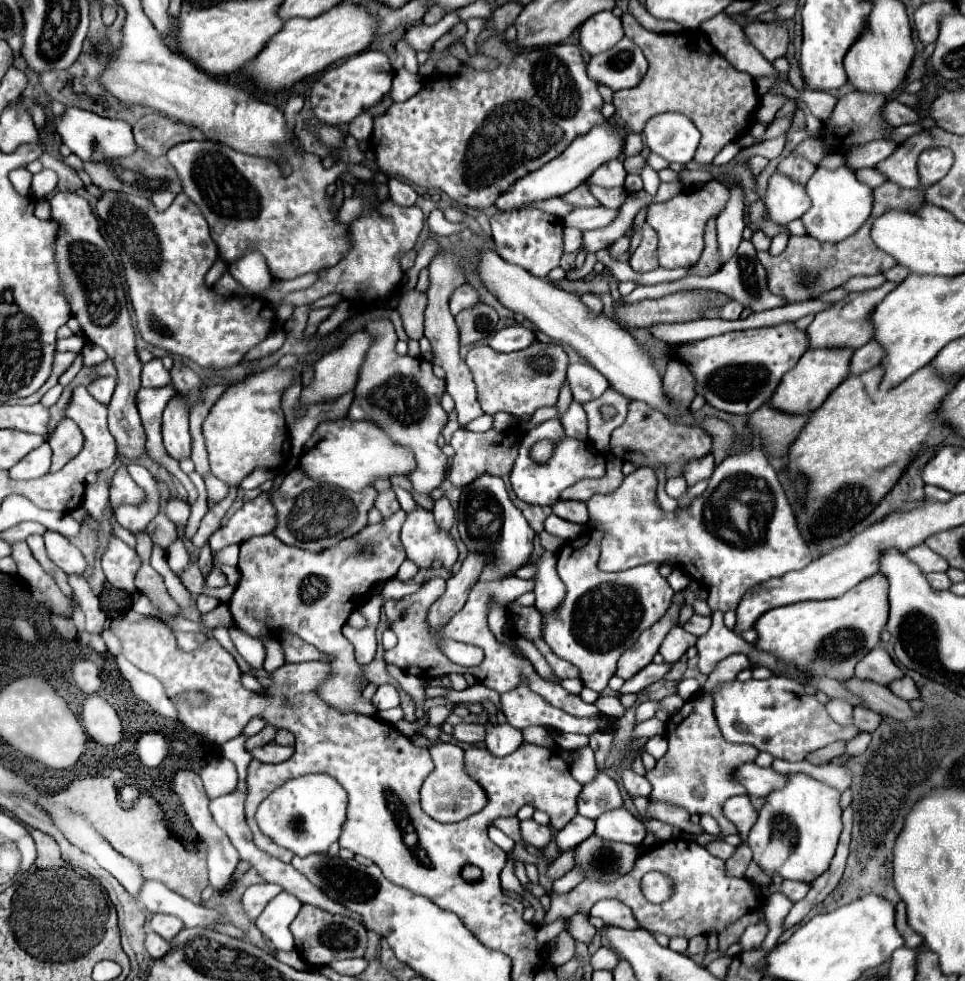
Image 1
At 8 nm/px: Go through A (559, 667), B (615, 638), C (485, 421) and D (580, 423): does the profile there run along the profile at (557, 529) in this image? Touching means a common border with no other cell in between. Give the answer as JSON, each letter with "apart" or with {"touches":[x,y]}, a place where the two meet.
{"A":"apart","B":{"touches":[576,537]},"C":"apart","D":"apart"}

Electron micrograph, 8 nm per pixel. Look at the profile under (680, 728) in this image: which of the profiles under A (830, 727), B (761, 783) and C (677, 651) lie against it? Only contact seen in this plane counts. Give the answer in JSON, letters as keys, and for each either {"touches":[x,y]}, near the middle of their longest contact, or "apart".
{"A":{"touches":[722,733]},"B":{"touches":[737,780]},"C":"apart"}

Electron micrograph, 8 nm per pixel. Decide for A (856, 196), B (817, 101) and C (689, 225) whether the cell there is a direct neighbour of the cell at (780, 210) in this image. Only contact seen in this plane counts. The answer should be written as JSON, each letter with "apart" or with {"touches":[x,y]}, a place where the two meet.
{"A":{"touches":[809,200]},"B":"apart","C":"apart"}

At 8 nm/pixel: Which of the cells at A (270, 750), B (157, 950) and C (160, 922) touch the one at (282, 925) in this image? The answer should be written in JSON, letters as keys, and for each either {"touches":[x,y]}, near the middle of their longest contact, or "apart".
{"A":"apart","B":"apart","C":"apart"}

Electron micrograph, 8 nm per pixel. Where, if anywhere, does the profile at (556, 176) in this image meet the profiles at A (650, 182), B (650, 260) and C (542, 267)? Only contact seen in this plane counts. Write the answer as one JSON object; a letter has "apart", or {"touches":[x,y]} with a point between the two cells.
{"A":"apart","B":"apart","C":{"touches":[511,211]}}

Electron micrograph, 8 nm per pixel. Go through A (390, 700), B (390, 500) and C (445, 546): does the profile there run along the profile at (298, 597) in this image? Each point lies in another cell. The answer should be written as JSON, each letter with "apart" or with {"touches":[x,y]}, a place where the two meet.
{"A":{"touches":[373,705]},"B":{"touches":[391,514]},"C":{"touches":[400,539]}}

